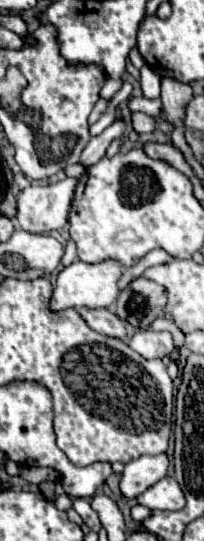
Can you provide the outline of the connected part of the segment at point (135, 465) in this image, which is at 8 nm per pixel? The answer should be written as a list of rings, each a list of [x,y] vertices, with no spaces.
[[[164,453],[154,457],[144,455],[126,463],[120,477],[120,493],[126,499],[136,499],[140,493],[144,493],[156,481],[160,481],[166,475],[166,469],[168,469],[168,457]]]

